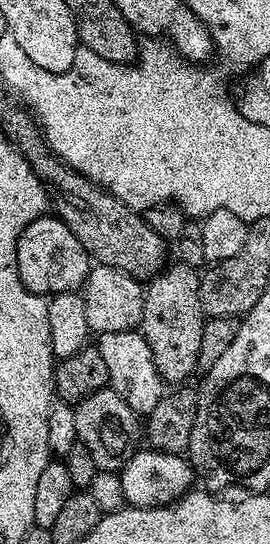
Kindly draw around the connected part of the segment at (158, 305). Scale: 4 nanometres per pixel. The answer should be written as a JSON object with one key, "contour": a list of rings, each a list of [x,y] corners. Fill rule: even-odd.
{"contour":[[[172,263],[147,281],[138,331],[146,338],[150,354],[154,354],[154,366],[158,366],[165,385],[180,386],[197,371],[206,317],[200,297],[201,273],[185,264]]]}

